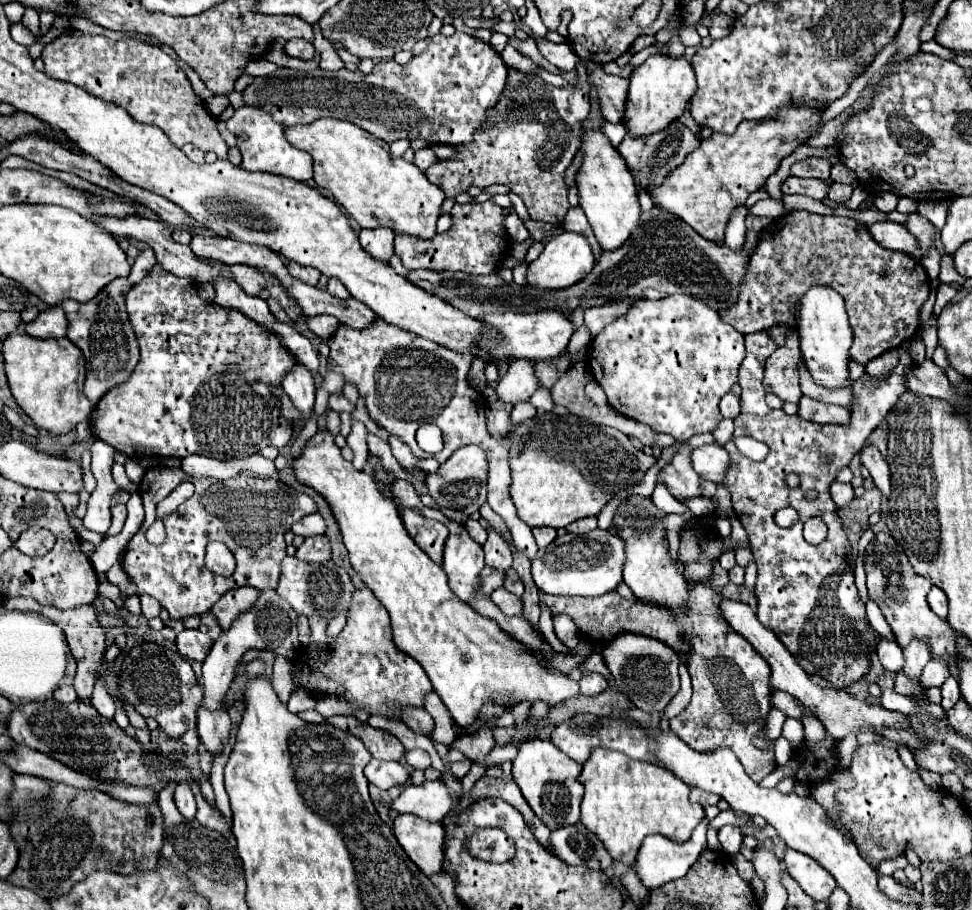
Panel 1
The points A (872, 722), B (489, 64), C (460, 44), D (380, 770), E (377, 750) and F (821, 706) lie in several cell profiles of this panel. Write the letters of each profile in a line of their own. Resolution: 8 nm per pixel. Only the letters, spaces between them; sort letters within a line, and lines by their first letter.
A F
B C
D
E

